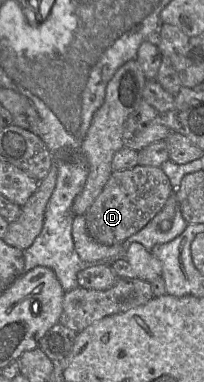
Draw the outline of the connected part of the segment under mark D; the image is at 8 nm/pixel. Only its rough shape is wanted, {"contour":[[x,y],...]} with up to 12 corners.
{"contour":[[160,167],[113,171],[85,213],[101,244],[122,243],[173,193]]}

